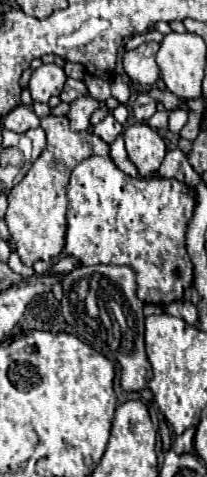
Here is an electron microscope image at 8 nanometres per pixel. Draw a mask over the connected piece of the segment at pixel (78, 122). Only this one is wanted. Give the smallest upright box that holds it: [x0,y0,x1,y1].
[67,94,99,132]

